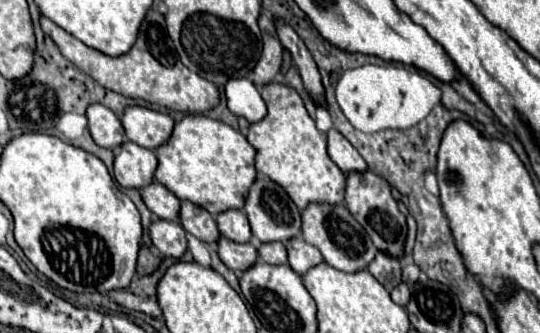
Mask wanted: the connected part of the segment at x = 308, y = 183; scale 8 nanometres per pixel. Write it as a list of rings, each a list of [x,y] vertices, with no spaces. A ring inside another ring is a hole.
[[[265,84],[263,88],[259,88],[265,104],[267,104],[267,116],[261,122],[251,124],[249,128],[249,144],[257,150],[257,170],[265,176],[269,176],[273,182],[277,182],[281,188],[285,188],[285,192],[289,194],[289,198],[297,204],[299,210],[303,210],[305,206],[317,202],[317,204],[343,204],[345,198],[345,180],[347,176],[339,170],[339,166],[329,158],[327,154],[327,134],[321,134],[321,130],[317,130],[315,120],[307,114],[305,104],[301,100],[301,96],[285,86],[285,84]]]

